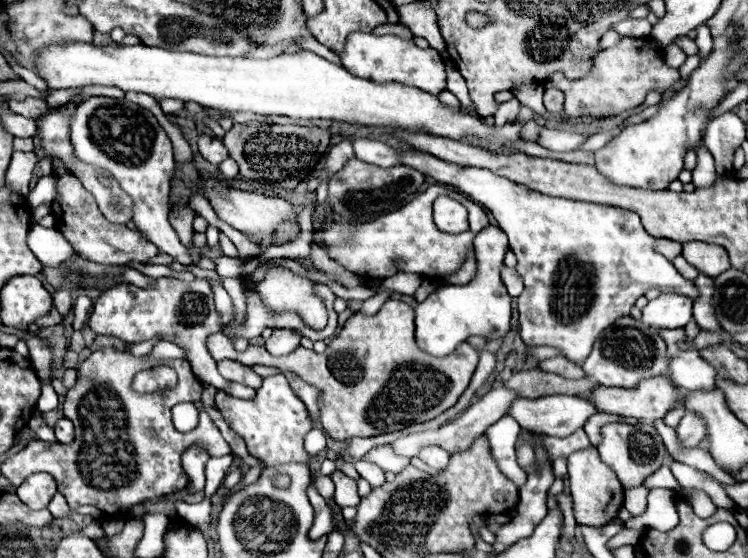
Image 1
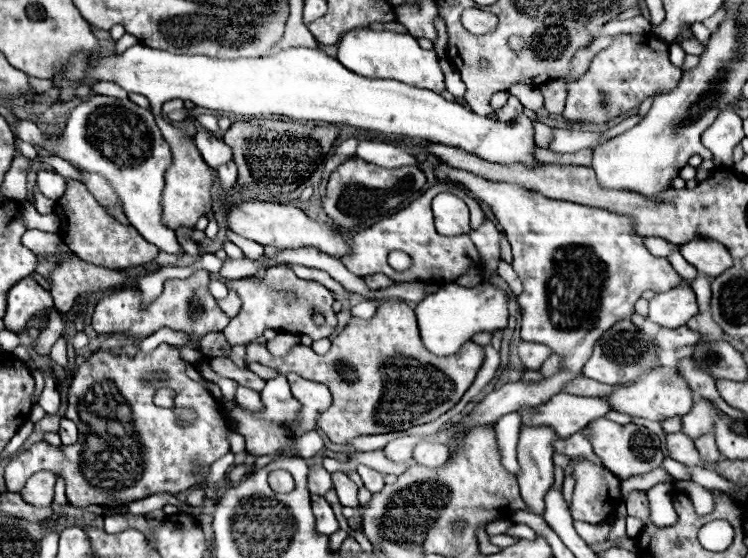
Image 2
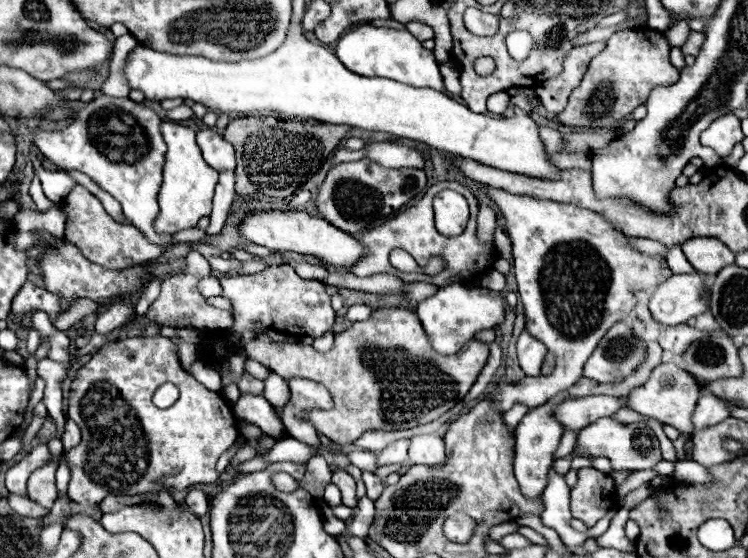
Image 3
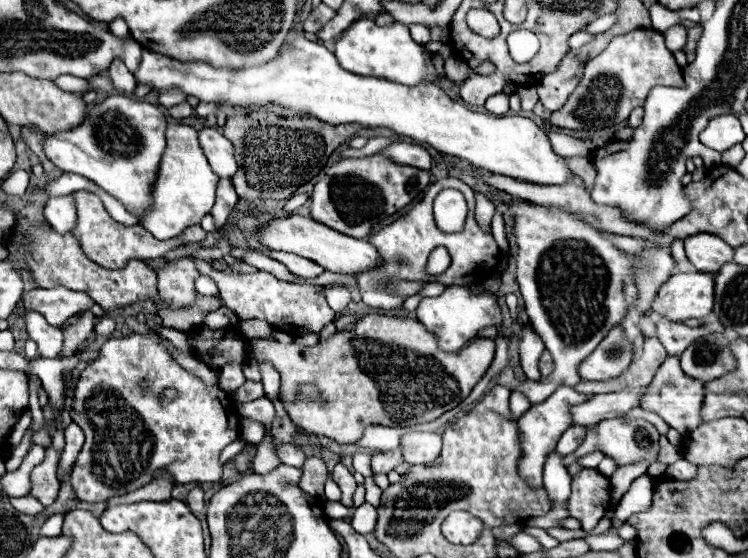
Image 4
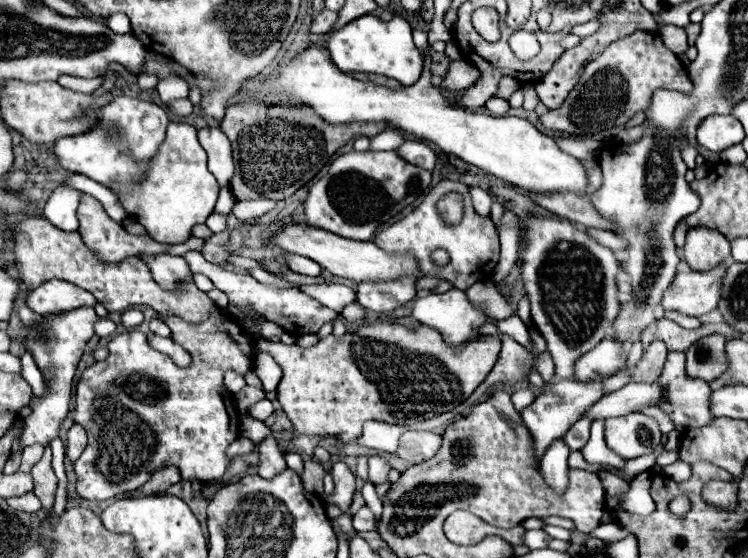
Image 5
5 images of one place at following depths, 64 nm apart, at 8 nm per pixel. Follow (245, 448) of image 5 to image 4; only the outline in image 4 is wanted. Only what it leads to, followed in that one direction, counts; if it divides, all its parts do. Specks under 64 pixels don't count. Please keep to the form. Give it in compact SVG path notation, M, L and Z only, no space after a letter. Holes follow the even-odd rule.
M236 440L236 442L232 442L224 452L222 452L222 456L220 456L220 460L222 462L228 462L228 460L232 460L236 454L240 454L242 450L244 450L244 446L246 446L246 442L244 440Z

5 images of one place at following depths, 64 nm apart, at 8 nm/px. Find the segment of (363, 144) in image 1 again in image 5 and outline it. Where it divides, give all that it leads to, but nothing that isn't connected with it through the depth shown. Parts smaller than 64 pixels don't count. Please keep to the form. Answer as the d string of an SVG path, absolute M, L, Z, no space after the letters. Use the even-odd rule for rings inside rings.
M406 142L398 148L398 154L402 154L402 158L414 166L434 170L436 152L424 142Z

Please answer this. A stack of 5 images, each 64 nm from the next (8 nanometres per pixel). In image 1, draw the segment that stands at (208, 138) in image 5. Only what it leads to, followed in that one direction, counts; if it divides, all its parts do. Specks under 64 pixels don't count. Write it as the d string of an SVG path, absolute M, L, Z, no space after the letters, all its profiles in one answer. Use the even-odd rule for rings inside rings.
M202 134L198 138L198 150L200 154L204 156L204 160L208 160L210 164L220 164L222 160L228 158L228 150L226 146L222 144L222 140L214 138L214 136L208 136L208 134Z

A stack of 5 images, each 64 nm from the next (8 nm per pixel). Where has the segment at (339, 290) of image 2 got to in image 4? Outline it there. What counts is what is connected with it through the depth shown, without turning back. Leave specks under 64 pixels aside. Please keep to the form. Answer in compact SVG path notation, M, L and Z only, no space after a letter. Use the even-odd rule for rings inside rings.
M268 252L268 256L270 258L274 258L274 260L278 260L278 262L282 262L282 264L286 264L294 274L298 274L298 276L304 276L304 278L316 278L316 276L320 276L324 270L318 266L318 264L314 264L312 260L306 260L306 258L300 258L300 256L294 256L294 254L284 254L284 252Z

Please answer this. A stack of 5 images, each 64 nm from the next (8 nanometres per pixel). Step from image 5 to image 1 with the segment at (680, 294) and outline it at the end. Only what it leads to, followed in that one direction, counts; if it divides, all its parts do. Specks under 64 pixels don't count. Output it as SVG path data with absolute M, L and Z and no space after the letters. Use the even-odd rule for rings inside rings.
M660 294L642 310L642 322L658 328L684 328L692 320L692 304L682 294Z

